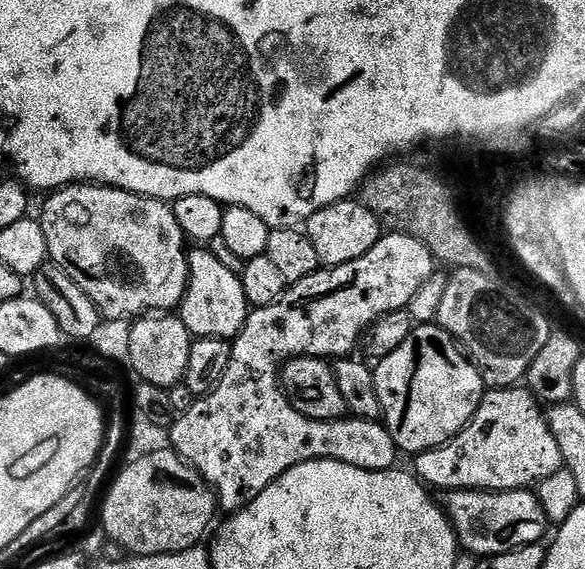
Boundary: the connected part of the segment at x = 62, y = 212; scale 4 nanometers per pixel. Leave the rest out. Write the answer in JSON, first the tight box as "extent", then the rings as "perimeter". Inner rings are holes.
{"extent":[41,183,191,320],"perimeter":[[[76,183],[54,190],[48,197],[51,198],[43,205],[41,221],[43,230],[47,233],[50,260],[61,266],[87,292],[104,318],[113,320],[138,319],[144,315],[154,314],[156,311],[178,310],[183,303],[184,295],[187,293],[187,283],[191,280],[191,268],[187,262],[189,241],[188,238],[184,237],[181,223],[177,223],[177,215],[168,202],[158,201],[155,197],[143,197],[140,193],[130,193],[127,189],[117,189],[114,185],[98,183]]]}

